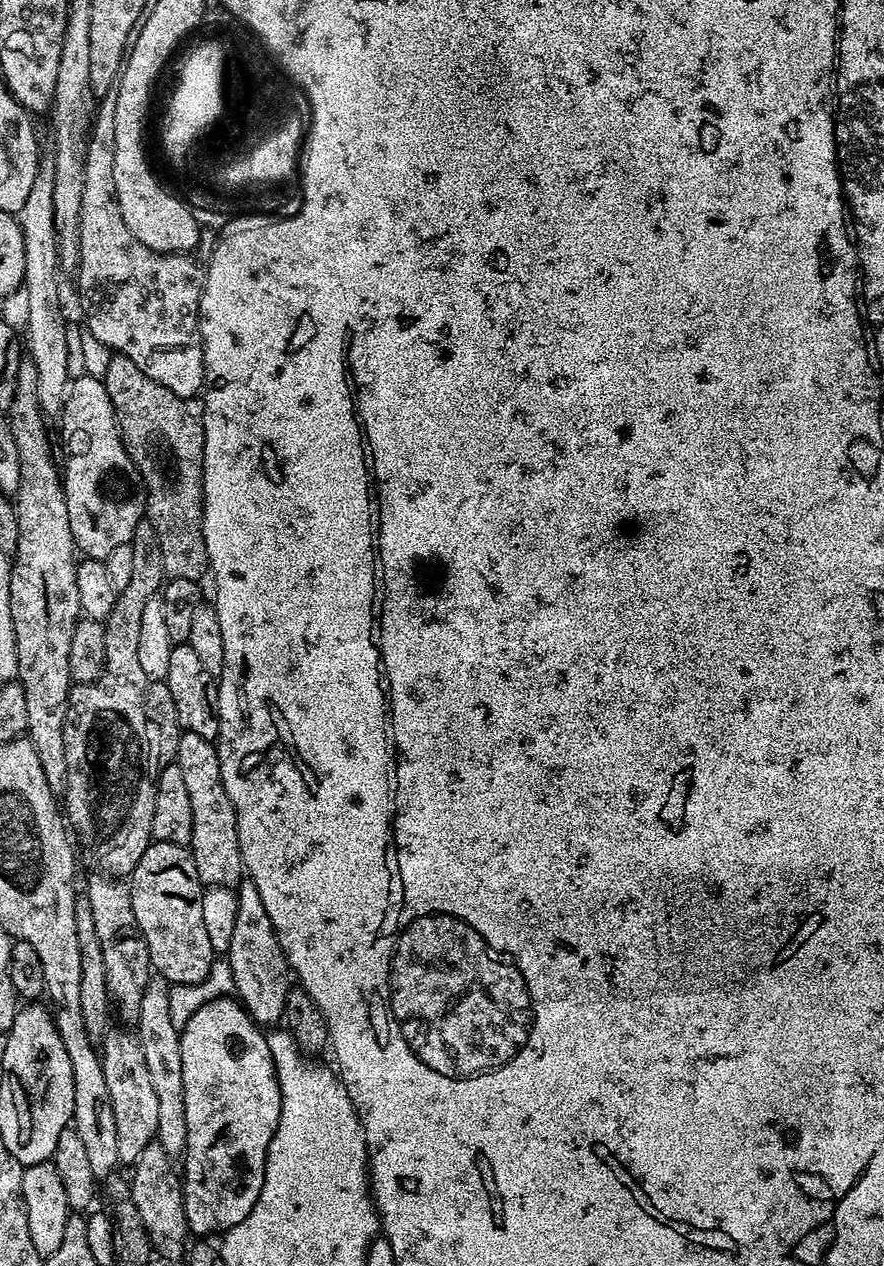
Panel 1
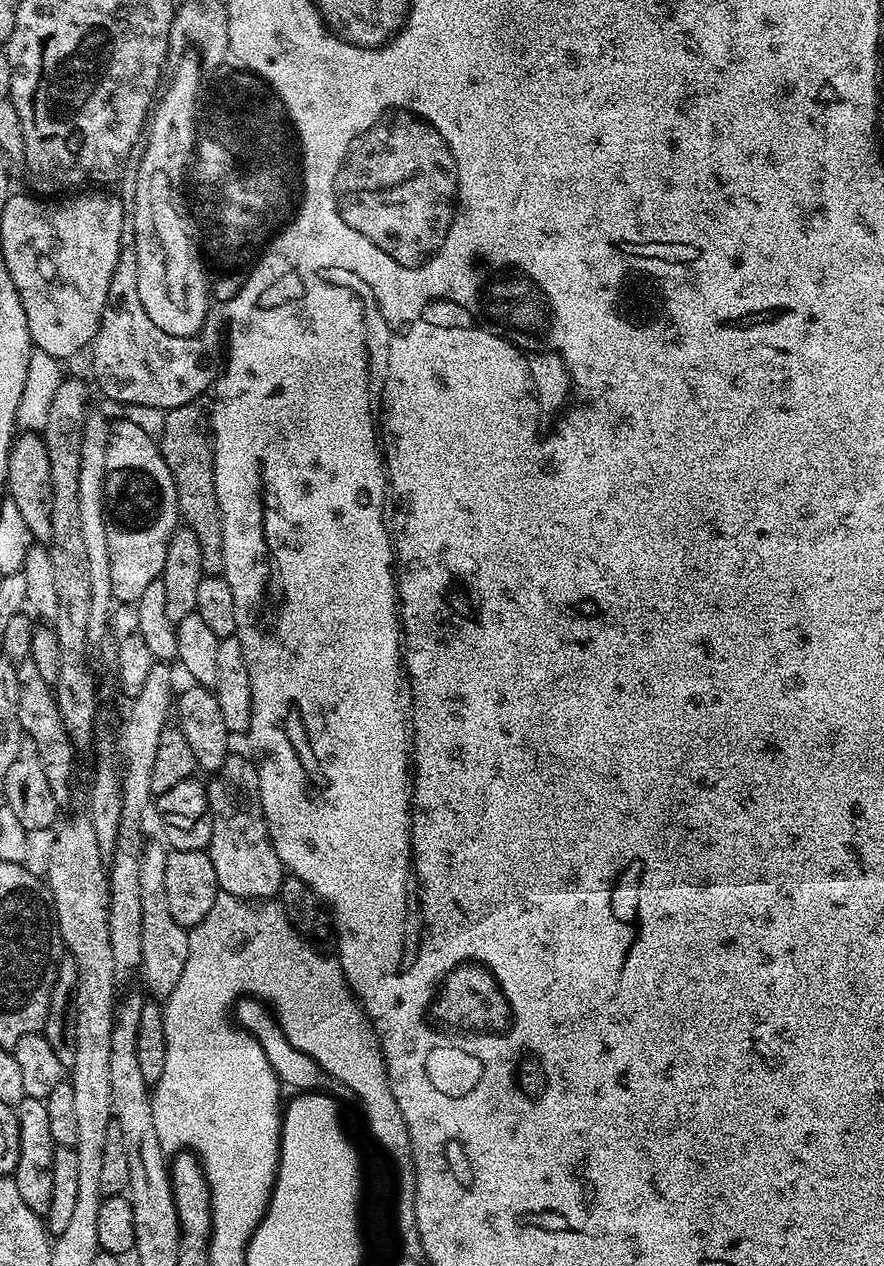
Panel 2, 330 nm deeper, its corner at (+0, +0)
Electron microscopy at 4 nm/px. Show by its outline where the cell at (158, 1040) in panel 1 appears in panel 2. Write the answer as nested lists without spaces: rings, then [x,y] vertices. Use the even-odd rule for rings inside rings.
[[[163,843],[143,845],[139,853],[140,869],[138,886],[142,886],[142,958],[139,975],[144,975],[144,984],[153,992],[153,997],[166,998],[178,986],[188,957],[189,929],[174,922],[170,914],[170,902],[166,902],[166,858],[168,852]]]

